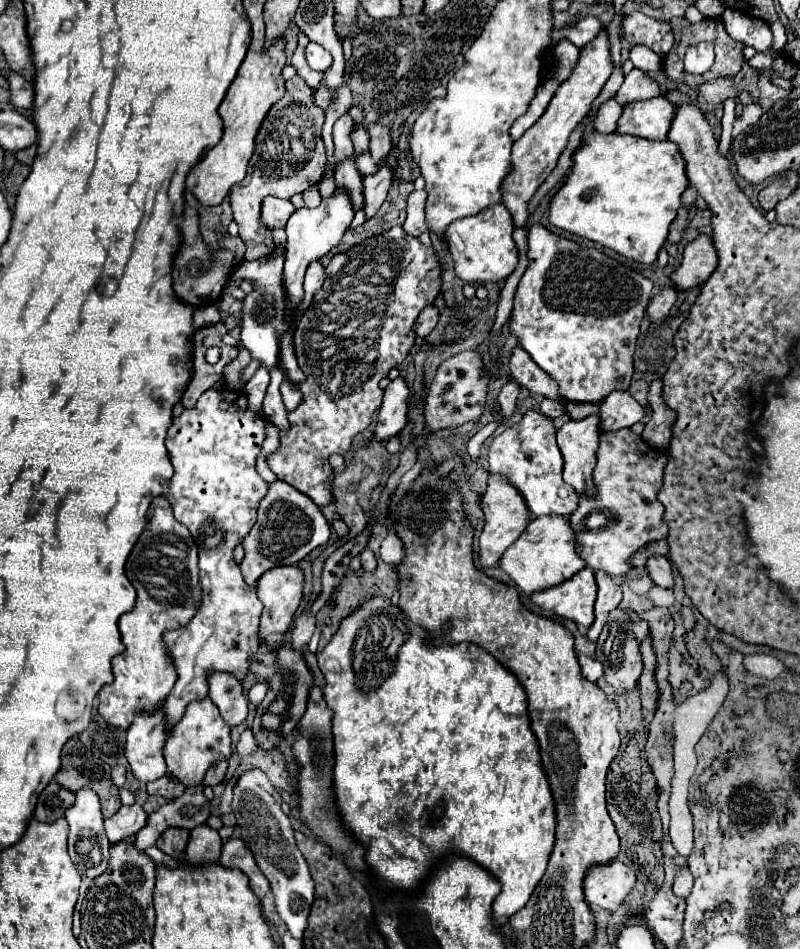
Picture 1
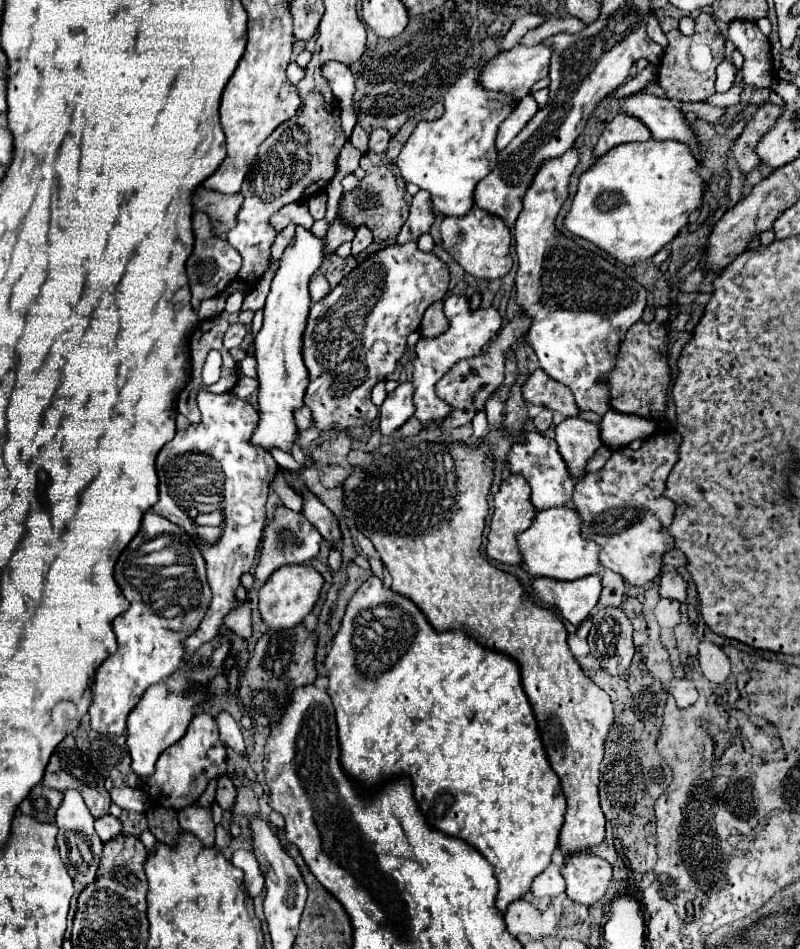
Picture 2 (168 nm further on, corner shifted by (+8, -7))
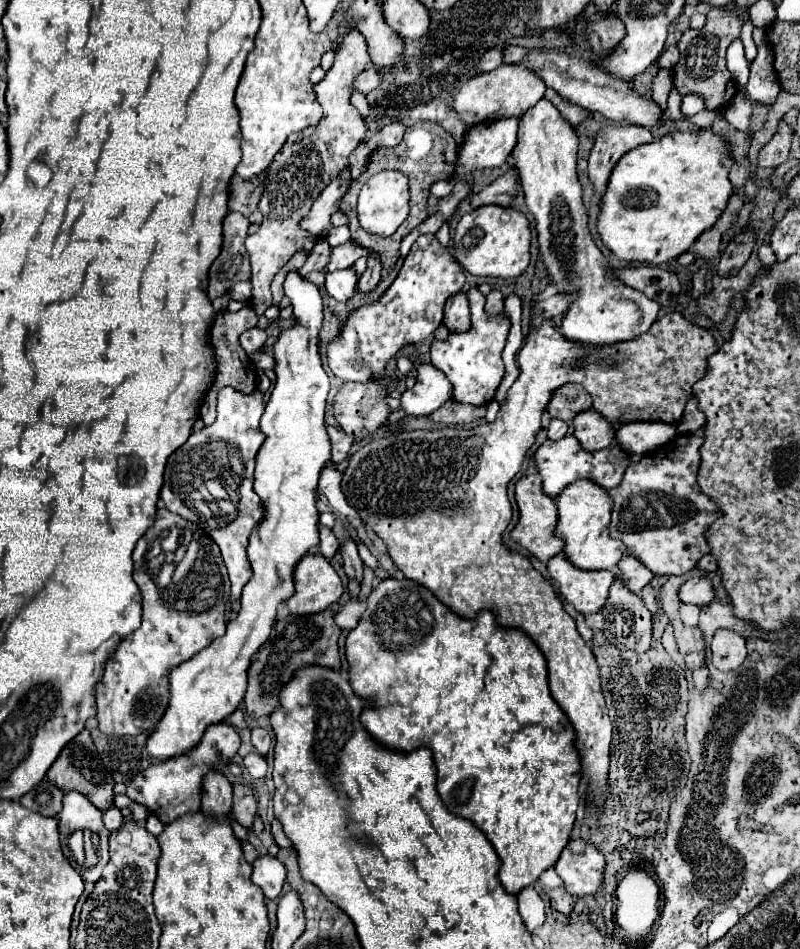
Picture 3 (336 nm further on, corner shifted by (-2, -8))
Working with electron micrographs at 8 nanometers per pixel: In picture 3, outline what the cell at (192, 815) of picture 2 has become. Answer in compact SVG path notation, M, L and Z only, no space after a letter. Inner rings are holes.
M211 770L209 774L205 774L201 792L201 810L205 810L205 814L209 816L211 814L223 816L231 812L231 804L233 804L233 786L229 778L219 770Z

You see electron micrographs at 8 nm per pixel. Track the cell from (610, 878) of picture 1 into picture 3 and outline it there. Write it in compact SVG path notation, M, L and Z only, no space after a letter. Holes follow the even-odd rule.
M583 838L571 840L555 864L555 872L573 896L595 894L601 888L605 870L603 854Z

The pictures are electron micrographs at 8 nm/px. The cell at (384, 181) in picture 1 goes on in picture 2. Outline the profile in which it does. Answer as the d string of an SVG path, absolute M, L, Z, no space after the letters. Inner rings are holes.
M359 225L355 227L355 237L353 237L353 253L361 253L369 243L373 241L371 237L371 231L365 227L365 225Z

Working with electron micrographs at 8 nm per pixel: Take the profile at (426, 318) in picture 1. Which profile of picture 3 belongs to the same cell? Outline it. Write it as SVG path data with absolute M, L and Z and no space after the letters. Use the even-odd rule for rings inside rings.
M457 292L455 296L449 298L449 302L445 304L445 318L443 324L449 328L449 332L465 332L469 330L471 322L469 322L469 302L467 302L467 294L465 292Z

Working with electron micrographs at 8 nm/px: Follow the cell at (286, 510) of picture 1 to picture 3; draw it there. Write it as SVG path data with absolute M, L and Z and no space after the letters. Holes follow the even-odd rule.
M321 526L321 542L319 542L319 554L323 554L327 560L331 560L333 556L335 556L335 552L339 550L339 540L335 538L335 534L329 530L329 528L325 528L325 526Z

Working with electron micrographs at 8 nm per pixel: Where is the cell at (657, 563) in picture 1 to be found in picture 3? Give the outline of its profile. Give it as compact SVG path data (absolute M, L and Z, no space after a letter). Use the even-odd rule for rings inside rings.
M709 576L689 578L679 590L679 598L683 604L695 604L695 606L705 606L705 604L713 602L715 590L713 590L711 578Z

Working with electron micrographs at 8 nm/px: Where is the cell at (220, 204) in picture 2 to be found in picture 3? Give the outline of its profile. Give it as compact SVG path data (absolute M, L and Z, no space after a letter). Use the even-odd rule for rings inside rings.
M261 172L257 178L251 178L251 180L241 180L235 174L231 180L229 210L237 210L237 212L249 216L249 220L253 224L261 224L263 214L257 208L257 204L263 194L263 180L265 180L265 172Z

